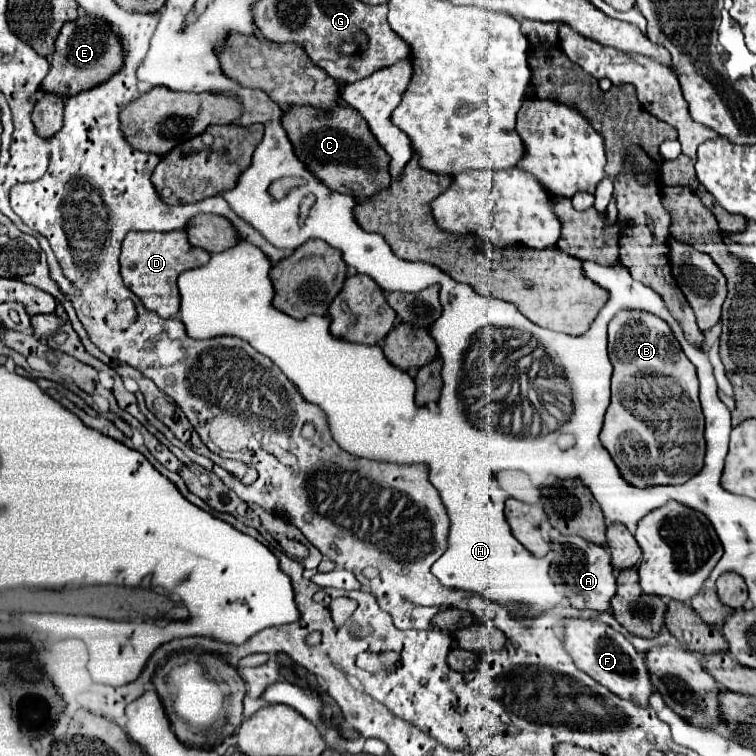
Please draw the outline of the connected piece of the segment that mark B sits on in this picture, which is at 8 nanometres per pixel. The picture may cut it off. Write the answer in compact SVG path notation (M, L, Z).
M620 310L608 324L608 354L614 366L612 404L606 410L600 442L612 456L622 478L638 488L682 484L704 466L704 416L698 400L694 364L682 352L672 328L644 310Z

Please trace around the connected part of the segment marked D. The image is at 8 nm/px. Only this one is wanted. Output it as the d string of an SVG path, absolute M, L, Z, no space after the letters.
M182 230L174 232L128 232L122 242L122 254L120 254L120 274L146 310L152 310L160 314L162 318L174 318L178 316L180 308L180 296L176 278L180 272L188 268L198 268L210 260L210 254L206 250L188 246L188 238L184 238Z

